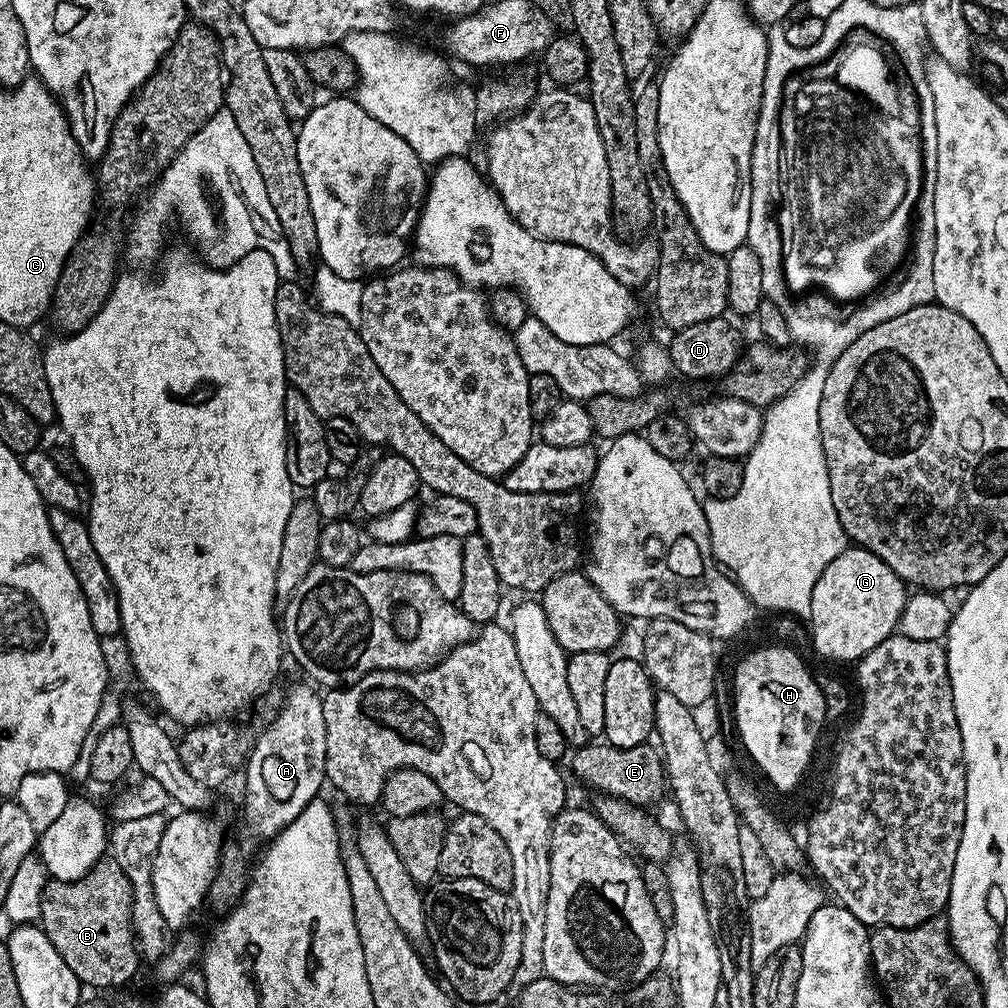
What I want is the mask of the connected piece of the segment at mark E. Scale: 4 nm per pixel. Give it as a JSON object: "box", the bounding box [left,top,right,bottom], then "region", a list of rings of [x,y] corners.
{"box":[571,742,666,806],"region":[[[594,742],[575,749],[571,757],[572,768],[592,788],[601,793],[616,796],[626,803],[648,806],[666,792],[666,773],[661,753],[651,743],[645,742],[633,748],[614,748],[607,742]]]}

